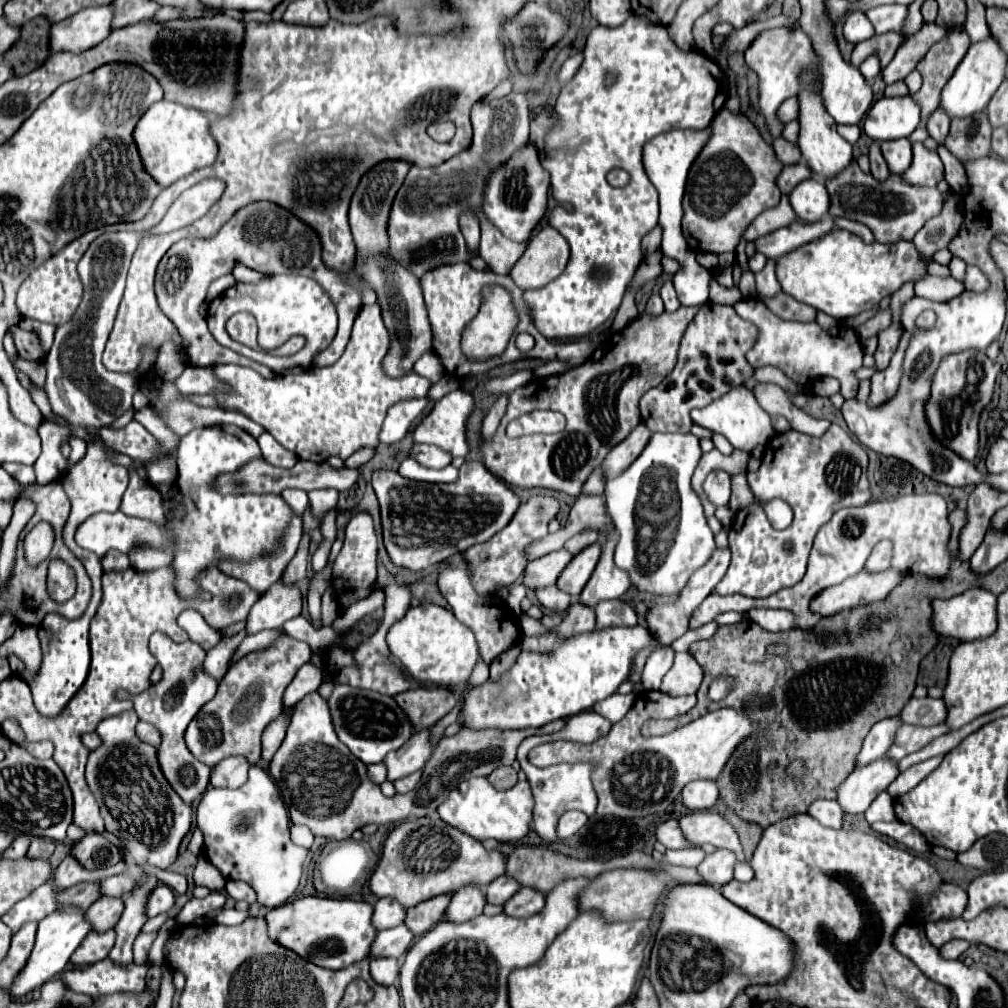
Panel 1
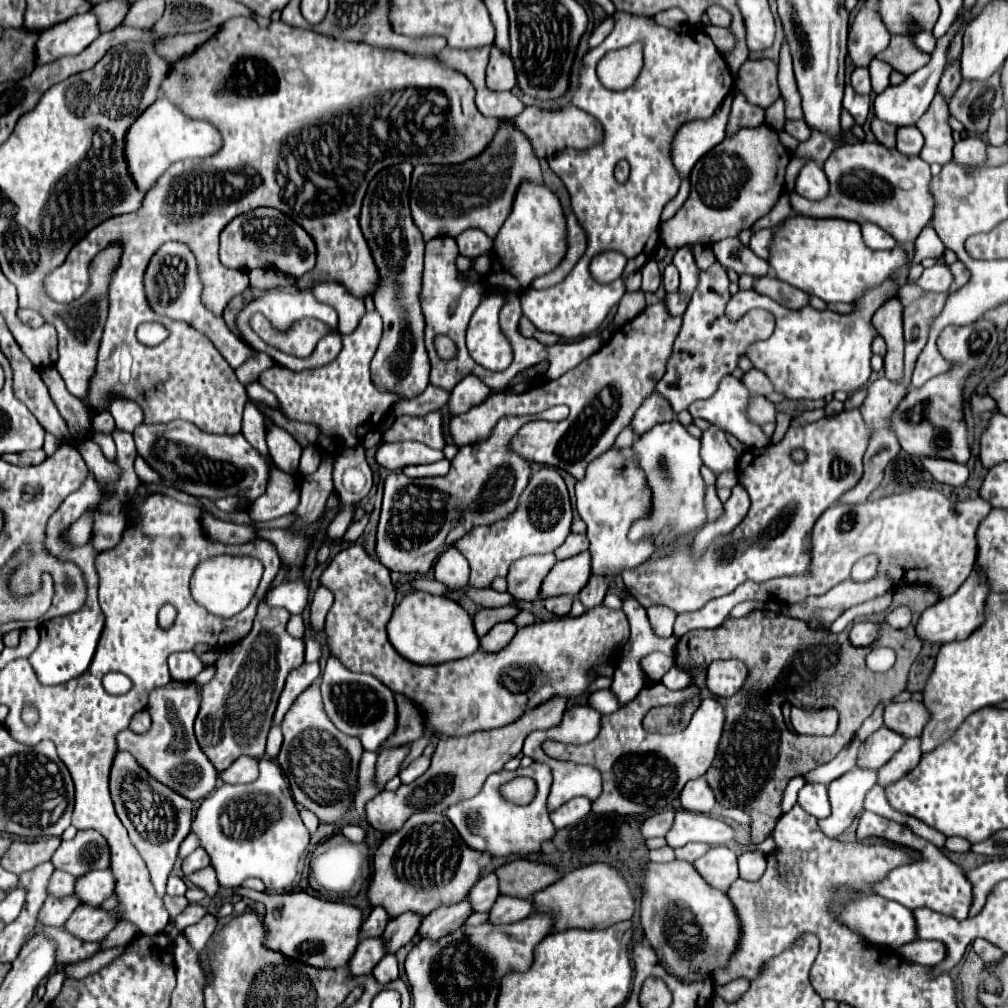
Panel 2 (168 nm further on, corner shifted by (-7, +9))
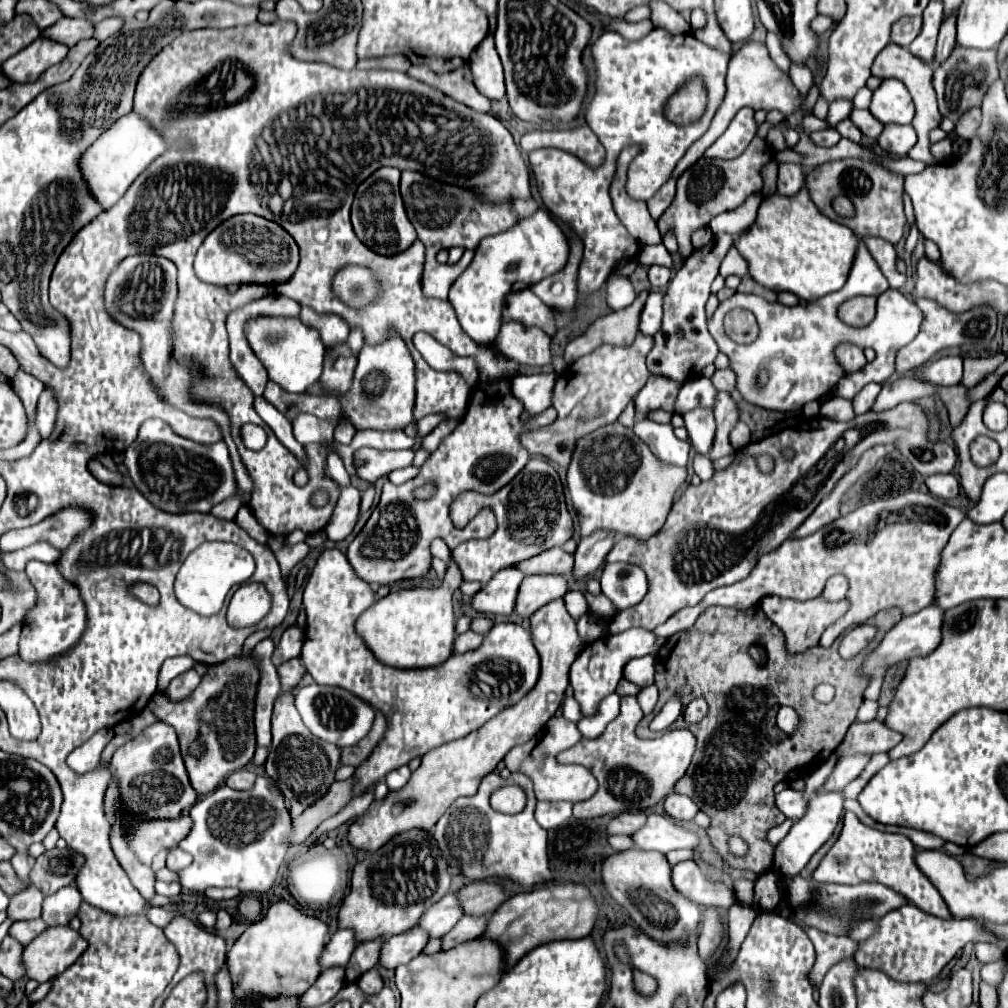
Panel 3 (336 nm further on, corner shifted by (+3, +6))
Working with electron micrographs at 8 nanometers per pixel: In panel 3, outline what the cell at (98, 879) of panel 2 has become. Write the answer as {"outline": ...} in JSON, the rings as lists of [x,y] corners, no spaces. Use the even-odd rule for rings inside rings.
{"outline":[[[76,885],[62,887],[54,895],[46,897],[46,907],[42,907],[42,919],[50,927],[62,925],[62,923],[70,923],[76,917],[82,901],[84,899],[82,899],[82,895],[80,895]]]}

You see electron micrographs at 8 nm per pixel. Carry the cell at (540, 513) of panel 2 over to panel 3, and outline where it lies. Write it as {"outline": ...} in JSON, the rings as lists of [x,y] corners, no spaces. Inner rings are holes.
{"outline":[[[530,459],[528,465],[506,485],[498,495],[462,495],[462,499],[454,501],[452,507],[452,523],[454,527],[466,527],[482,509],[492,509],[498,519],[498,529],[490,539],[466,541],[454,549],[454,561],[462,571],[464,581],[480,581],[488,583],[494,573],[504,567],[514,567],[524,559],[530,559],[544,551],[544,545],[538,545],[534,535],[546,535],[548,549],[564,545],[574,535],[574,523],[564,503],[562,485],[558,473],[548,461]],[[518,535],[532,535],[530,539],[522,539]]]}

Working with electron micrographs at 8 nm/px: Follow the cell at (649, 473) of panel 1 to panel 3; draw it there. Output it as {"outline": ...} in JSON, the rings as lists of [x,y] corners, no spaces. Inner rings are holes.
{"outline":[[[640,419],[634,425],[634,433],[654,451],[654,455],[668,465],[678,465],[686,467],[688,465],[688,453],[690,453],[690,443],[680,441],[674,435],[672,425],[660,425],[650,419]]]}

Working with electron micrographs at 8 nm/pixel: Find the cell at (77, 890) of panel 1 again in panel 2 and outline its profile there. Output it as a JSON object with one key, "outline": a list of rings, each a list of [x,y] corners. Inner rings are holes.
{"outline":[[[48,896],[44,902],[44,908],[40,908],[40,924],[42,926],[64,926],[64,922],[70,918],[70,914],[76,910],[80,902],[74,896],[66,896],[62,900]]]}

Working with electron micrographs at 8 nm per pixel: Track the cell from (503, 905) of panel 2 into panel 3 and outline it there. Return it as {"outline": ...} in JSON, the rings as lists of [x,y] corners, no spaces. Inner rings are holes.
{"outline":[[[464,915],[456,927],[444,935],[444,943],[442,943],[442,949],[446,947],[454,947],[458,943],[464,943],[464,941],[470,941],[470,939],[476,939],[480,935],[484,935],[488,929],[488,915],[480,915],[480,917],[474,917],[474,915]]]}

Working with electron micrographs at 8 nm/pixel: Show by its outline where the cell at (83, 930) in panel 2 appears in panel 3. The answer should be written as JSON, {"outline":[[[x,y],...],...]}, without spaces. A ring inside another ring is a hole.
{"outline":[[[68,925],[48,927],[24,949],[26,975],[44,983],[66,971],[88,947],[88,941]]]}

